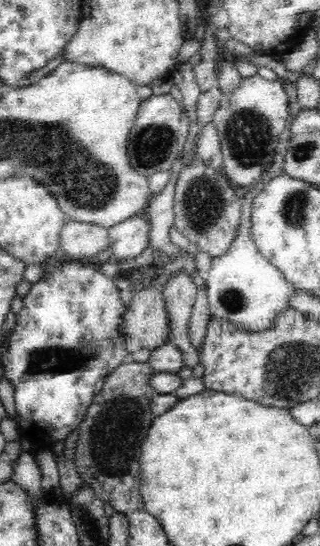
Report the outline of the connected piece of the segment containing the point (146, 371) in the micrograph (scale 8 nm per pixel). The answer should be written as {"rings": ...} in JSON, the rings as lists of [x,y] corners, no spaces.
{"rings":[[[125,361],[117,369],[111,371],[103,382],[103,387],[94,395],[94,401],[87,408],[86,417],[79,426],[79,439],[75,447],[75,470],[81,482],[90,486],[101,501],[109,503],[114,513],[130,515],[139,509],[140,504],[140,456],[141,447],[147,438],[155,415],[151,413],[150,403],[158,394],[151,386],[151,377],[155,375],[154,368],[147,362]]]}

